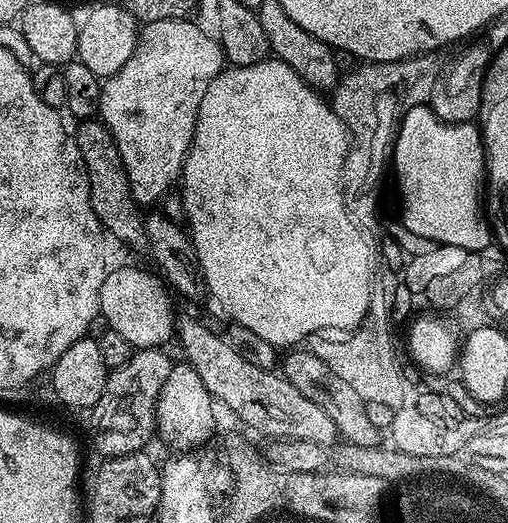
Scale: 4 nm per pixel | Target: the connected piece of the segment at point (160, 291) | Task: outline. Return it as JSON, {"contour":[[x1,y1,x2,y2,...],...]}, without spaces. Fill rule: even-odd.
{"contour":[[112,268,101,283,99,311,102,320,107,320,106,328,129,339,132,350,166,346,166,341,170,337,172,340,177,333,177,312,171,306,172,294,163,278,148,269]]}

